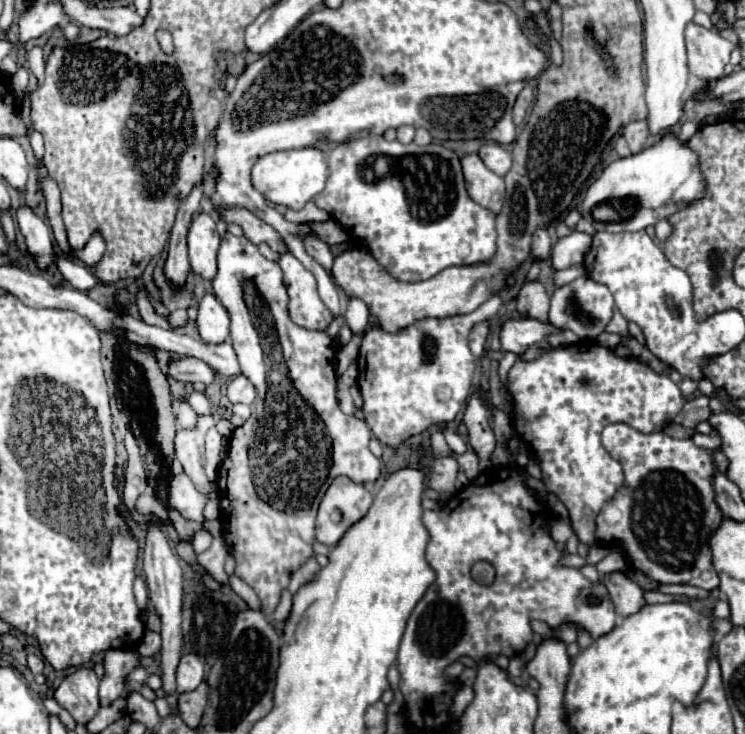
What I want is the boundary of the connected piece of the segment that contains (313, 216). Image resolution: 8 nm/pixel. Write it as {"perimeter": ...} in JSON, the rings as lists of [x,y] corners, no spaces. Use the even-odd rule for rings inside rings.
{"perimeter":[[[309,202],[309,204],[305,204],[305,208],[301,208],[301,210],[287,210],[285,212],[285,218],[289,220],[289,222],[327,222],[331,216],[325,212],[325,210],[321,210],[321,208],[317,208],[313,202]]]}

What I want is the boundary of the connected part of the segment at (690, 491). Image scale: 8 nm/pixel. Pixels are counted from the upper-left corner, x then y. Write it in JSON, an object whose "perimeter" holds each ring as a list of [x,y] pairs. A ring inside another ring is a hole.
{"perimeter":[[[621,422],[609,424],[603,430],[601,442],[605,450],[623,466],[625,482],[619,488],[619,492],[609,502],[605,502],[603,510],[597,514],[595,540],[605,544],[619,542],[631,566],[659,584],[691,584],[703,590],[717,588],[719,576],[711,562],[709,536],[713,534],[713,528],[717,528],[721,520],[727,518],[715,502],[715,488],[713,488],[713,476],[717,472],[725,474],[729,468],[725,452],[721,448],[717,450],[699,448],[693,444],[691,438],[679,440],[667,436],[665,432],[643,434],[637,432],[635,428],[629,428],[629,424]]]}

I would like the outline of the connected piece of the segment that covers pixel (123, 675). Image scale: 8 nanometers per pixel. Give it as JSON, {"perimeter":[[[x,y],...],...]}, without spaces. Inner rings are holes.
{"perimeter":[[[107,650],[103,658],[103,668],[105,674],[99,682],[99,704],[109,706],[113,704],[123,688],[125,680],[139,666],[139,654],[133,650]]]}

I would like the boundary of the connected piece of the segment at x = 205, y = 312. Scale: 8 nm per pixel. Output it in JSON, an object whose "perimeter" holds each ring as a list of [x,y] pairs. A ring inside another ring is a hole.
{"perimeter":[[[207,294],[199,304],[199,316],[197,316],[197,328],[201,334],[201,340],[207,344],[221,344],[225,342],[229,334],[229,314],[221,306],[221,302]]]}

